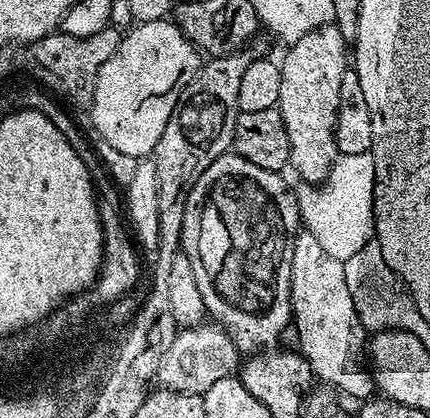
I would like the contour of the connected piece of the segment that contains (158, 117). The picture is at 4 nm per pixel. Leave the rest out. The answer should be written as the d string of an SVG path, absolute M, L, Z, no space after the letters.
M163 18L133 25L96 77L90 113L98 138L127 156L147 159L162 140L166 120L176 111L180 93L201 65L201 51L175 21Z

